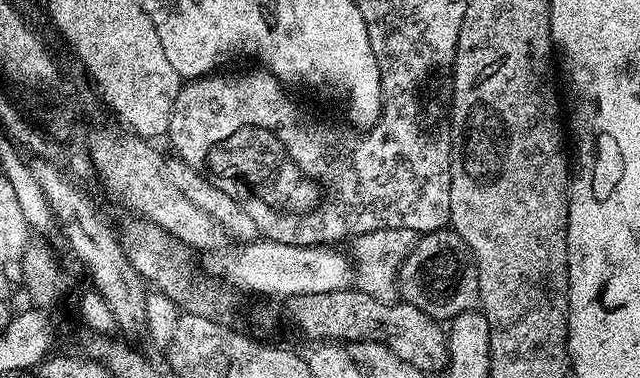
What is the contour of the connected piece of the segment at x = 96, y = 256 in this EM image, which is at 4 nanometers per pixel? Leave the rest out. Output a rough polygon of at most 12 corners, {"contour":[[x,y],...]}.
{"contour":[[56,164],[33,167],[118,334],[149,332],[146,282],[116,230]]}

